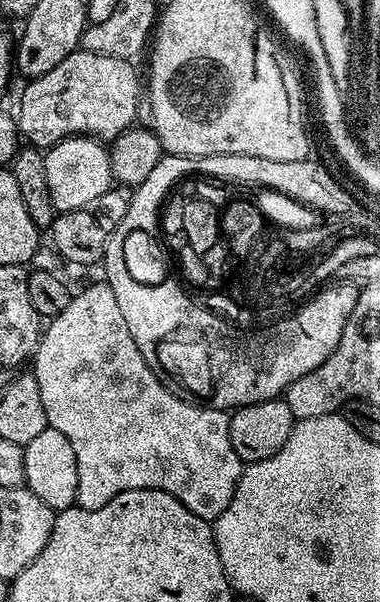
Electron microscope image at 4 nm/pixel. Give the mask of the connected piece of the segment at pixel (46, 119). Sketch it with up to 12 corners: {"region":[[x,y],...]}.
{"region":[[77,50],[28,79],[17,120],[46,150],[136,123],[135,64]]}

